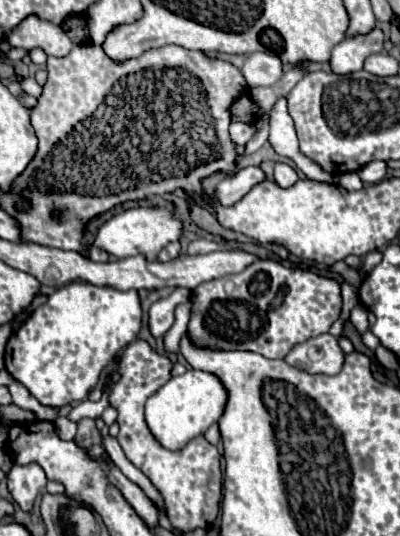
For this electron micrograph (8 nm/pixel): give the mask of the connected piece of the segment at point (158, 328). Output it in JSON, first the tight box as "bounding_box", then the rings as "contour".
{"bounding_box":[148,287,191,338],"contour":[[[176,287],[168,298],[154,302],[148,310],[148,328],[154,338],[162,338],[170,326],[174,324],[174,308],[180,302],[186,302],[191,296],[191,291],[184,287]]]}

